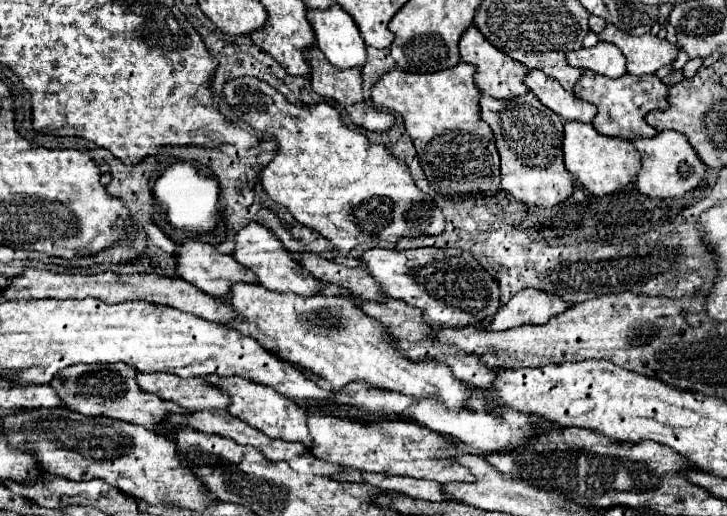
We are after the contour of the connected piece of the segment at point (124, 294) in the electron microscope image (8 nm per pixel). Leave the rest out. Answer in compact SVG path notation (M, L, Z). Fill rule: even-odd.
M25 268L25 272L11 280L11 286L3 290L5 300L39 300L39 298L85 298L93 296L103 300L105 304L117 304L123 300L145 300L153 304L167 304L171 308L197 314L209 322L227 324L231 320L239 320L241 316L231 310L223 300L213 300L205 292L197 290L197 286L181 280L181 278L161 278L157 274L133 274L133 276L117 276L111 272L81 276L81 274L55 274L49 270Z

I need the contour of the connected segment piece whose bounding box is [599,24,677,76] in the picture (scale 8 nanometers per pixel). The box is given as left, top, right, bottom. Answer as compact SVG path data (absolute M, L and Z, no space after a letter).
M607 24L599 34L601 42L615 44L627 58L629 74L655 74L661 66L671 64L677 58L677 48L667 40L661 40L653 34L645 36L629 36L617 30L613 24Z

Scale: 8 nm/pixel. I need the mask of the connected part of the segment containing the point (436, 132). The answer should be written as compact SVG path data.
M459 62L457 66L441 72L431 72L431 74L411 74L401 68L391 68L385 72L375 86L371 88L371 100L377 106L391 108L397 114L401 114L403 124L417 148L419 162L425 170L425 176L433 190L445 198L455 198L465 196L465 198L475 198L475 196L487 196L487 192L497 192L501 184L501 174L499 174L499 154L495 150L495 138L491 128L479 118L479 98L481 92L473 82L475 68L471 64Z

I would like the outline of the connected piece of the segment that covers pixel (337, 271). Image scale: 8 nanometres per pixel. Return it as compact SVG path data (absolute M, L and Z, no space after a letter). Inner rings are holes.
M311 252L299 254L299 260L309 274L319 278L321 282L331 282L337 284L339 288L345 288L349 294L353 294L359 300L371 300L371 302L385 300L385 292L377 286L375 278L365 268L347 268Z

